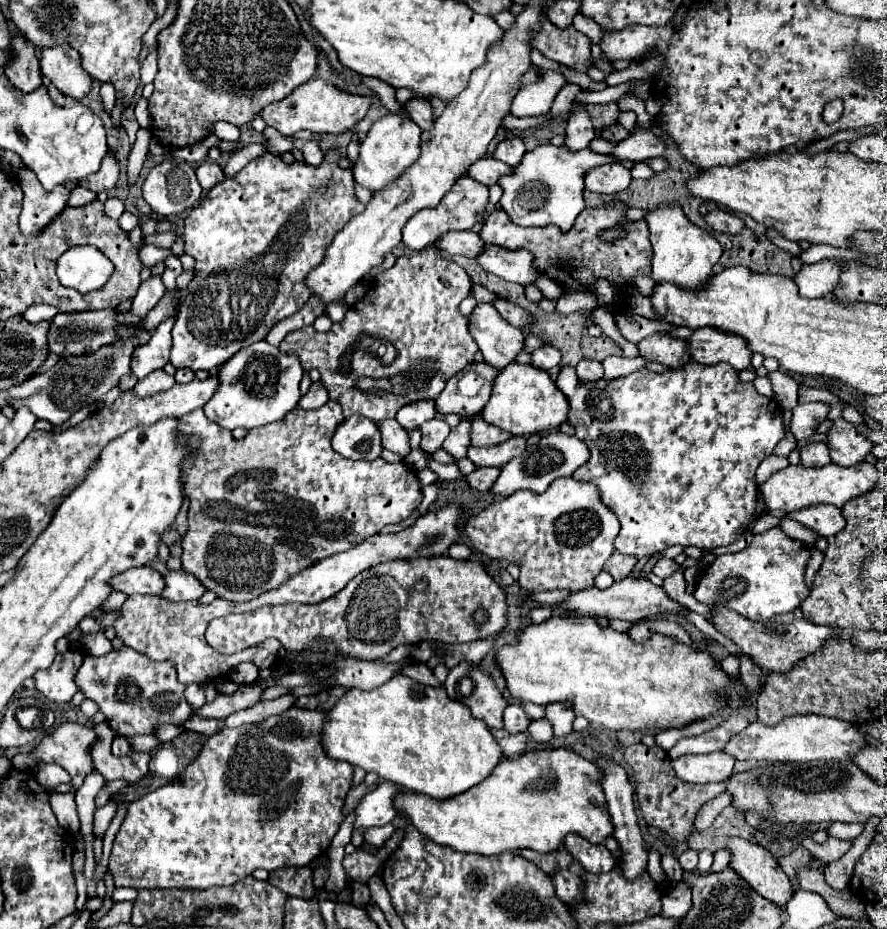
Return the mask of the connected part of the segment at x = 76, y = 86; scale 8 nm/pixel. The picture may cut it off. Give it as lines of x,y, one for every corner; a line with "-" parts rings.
69,44
41,48
41,72
71,98
83,98
91,88
91,76
83,72
79,54

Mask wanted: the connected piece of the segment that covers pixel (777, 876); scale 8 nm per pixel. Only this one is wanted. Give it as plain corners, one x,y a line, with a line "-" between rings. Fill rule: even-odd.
739,836
729,838
725,848
731,852
731,870
747,880
757,894
785,908
787,900
793,896
793,888
787,874
777,864
777,858
767,848

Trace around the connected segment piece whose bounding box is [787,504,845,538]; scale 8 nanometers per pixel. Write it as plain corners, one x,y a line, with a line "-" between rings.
815,504
811,508
803,508
799,512
787,514
789,518
801,522
803,526
815,530
819,536
835,536
843,526
845,520
841,516
841,510
829,504

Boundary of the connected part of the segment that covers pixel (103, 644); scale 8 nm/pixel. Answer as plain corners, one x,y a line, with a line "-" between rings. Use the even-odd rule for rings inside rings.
99,631
93,635
88,635
84,638
85,639
81,640
81,645
93,656
103,656
113,650
111,641
105,637
103,631
-
92,637
95,638
92,639
-
87,646
90,650
88,650

